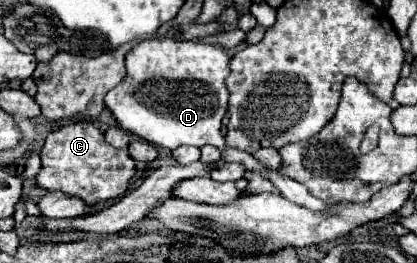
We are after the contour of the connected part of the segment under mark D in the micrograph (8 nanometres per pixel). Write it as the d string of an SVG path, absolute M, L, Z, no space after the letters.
M162 36L142 40L126 54L126 76L106 94L104 104L112 112L120 128L158 148L174 150L182 144L198 148L204 144L212 144L220 148L220 152L224 152L224 136L220 134L220 128L228 106L228 90L224 82L230 74L230 58L232 56L228 48L204 42L202 38L180 40L174 36Z

